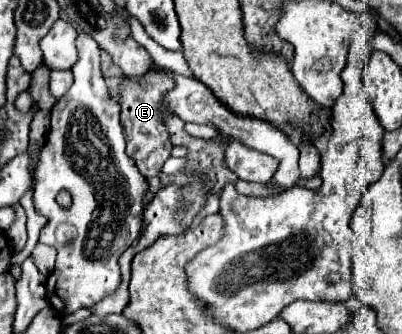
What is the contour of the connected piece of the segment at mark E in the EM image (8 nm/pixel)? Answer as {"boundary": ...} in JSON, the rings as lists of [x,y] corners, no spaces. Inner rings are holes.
{"boundary":[[[149,70],[139,78],[123,76],[119,84],[121,124],[123,124],[125,140],[127,140],[127,154],[133,156],[139,172],[143,172],[145,178],[157,176],[173,150],[173,142],[165,126],[165,116],[173,116],[173,112],[169,110],[165,102],[165,94],[173,88],[175,88],[175,80],[171,72],[165,72],[165,70],[161,72]]]}

